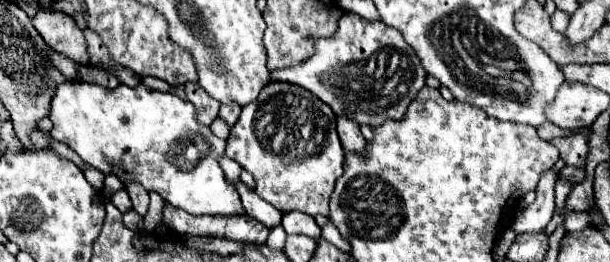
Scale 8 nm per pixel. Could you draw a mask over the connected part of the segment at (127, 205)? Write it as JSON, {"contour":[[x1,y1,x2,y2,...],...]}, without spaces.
{"contour":[[125,188,120,189,111,196,111,202,121,213,132,209,132,203,130,197]]}

